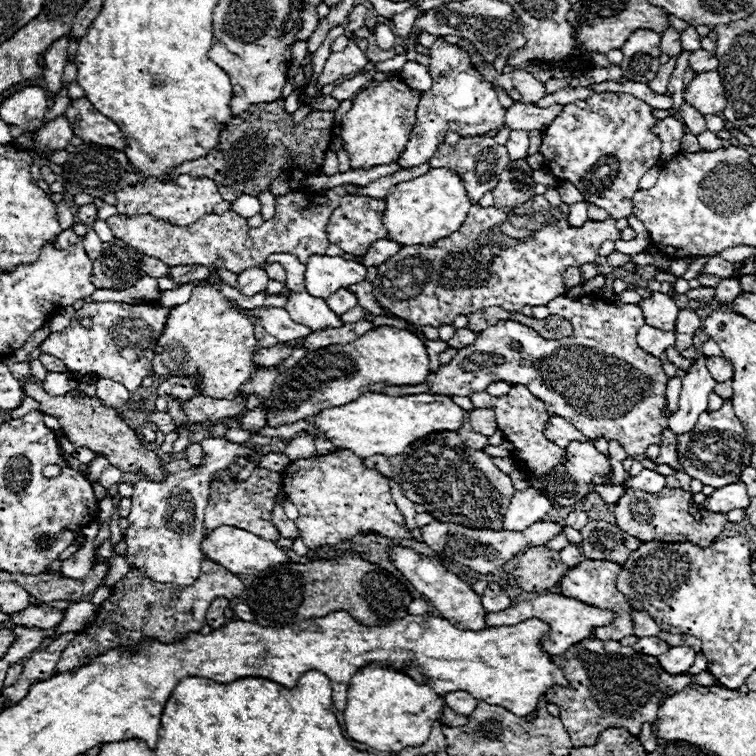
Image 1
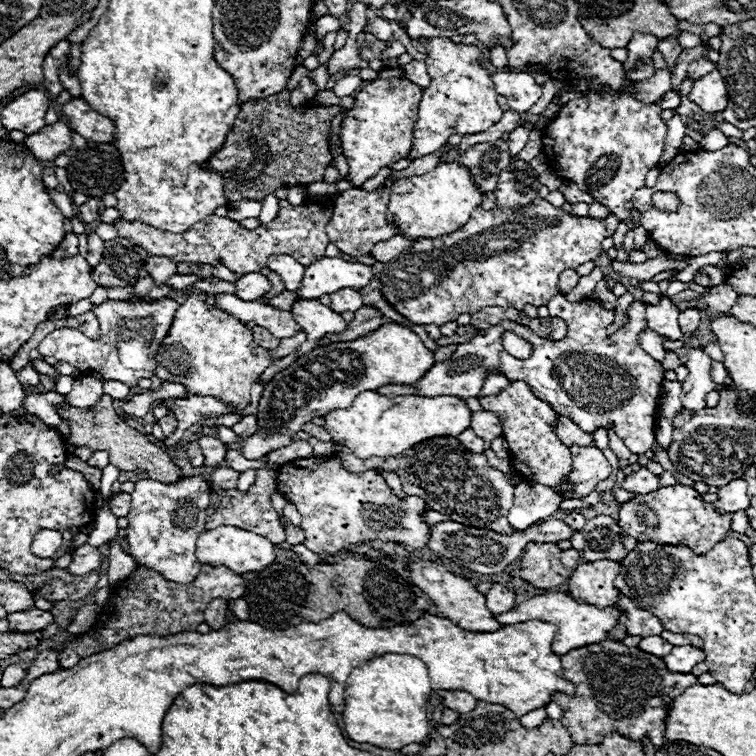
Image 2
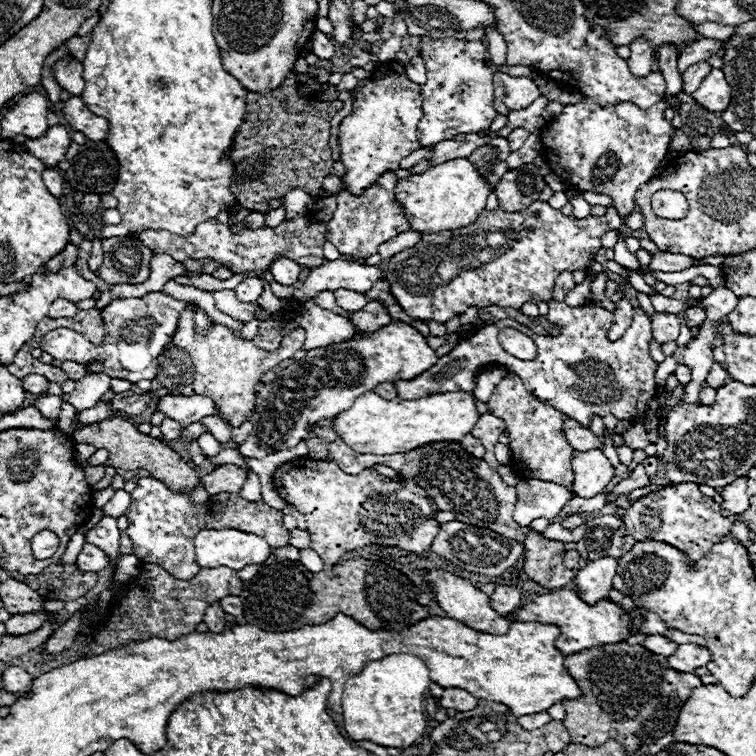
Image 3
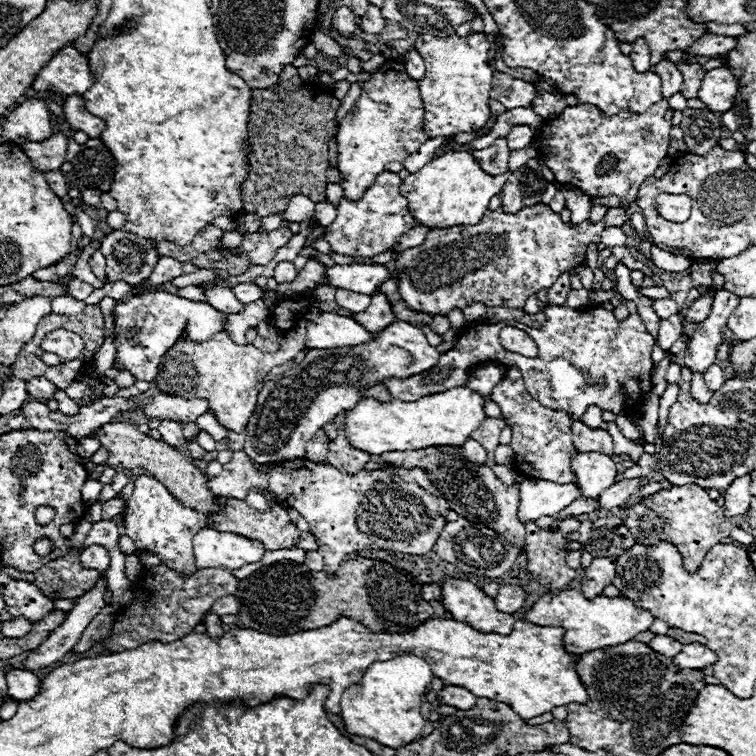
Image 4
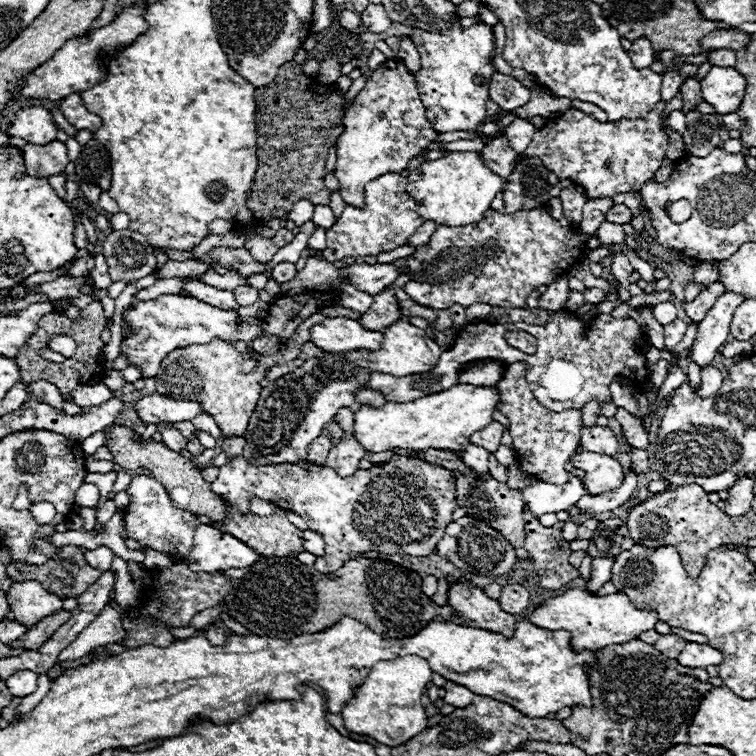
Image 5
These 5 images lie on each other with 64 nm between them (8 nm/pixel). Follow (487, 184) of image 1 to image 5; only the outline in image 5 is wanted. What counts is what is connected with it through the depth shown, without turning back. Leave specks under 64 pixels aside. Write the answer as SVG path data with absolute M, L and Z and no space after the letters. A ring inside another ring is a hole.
M500 136L482 148L482 158L484 158L484 162L488 162L488 166L496 174L500 174L504 180L508 180L510 174L514 172L514 162L518 158L518 152L514 152L510 148L508 140L504 136Z

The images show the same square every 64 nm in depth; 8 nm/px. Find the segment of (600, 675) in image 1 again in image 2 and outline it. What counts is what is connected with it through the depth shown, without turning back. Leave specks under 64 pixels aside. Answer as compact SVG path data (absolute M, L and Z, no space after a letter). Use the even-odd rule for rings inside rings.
M614 640L570 650L562 656L562 666L564 676L576 682L576 694L556 694L552 700L564 710L562 724L574 744L598 744L604 736L618 732L640 744L648 738L654 748L660 748L668 744L664 730L672 700L682 696L686 688L698 684L694 674L672 674L662 658Z

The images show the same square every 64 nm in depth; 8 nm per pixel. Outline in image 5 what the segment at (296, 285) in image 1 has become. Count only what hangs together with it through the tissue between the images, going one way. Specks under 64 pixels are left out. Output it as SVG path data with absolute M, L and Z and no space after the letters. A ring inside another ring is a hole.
M280 262L280 264L276 264L274 270L272 270L272 280L276 280L278 284L288 282L288 280L292 280L294 276L296 276L296 268L294 268L292 262Z

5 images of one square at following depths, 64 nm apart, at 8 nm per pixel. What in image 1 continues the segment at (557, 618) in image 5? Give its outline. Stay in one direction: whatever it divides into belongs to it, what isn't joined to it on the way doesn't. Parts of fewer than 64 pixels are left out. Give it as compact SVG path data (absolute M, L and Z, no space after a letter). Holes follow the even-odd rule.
M548 592L548 594L542 594L538 598L518 602L514 606L510 606L508 610L502 610L500 614L488 614L488 624L490 626L508 626L508 624L518 624L522 620L530 620L530 618L538 618L538 620L552 626L552 634L548 638L544 638L542 648L552 656L558 656L558 654L564 654L570 646L582 642L584 638L594 638L596 628L608 626L612 622L612 610L600 610L600 608L594 608L590 604L568 598L564 594Z

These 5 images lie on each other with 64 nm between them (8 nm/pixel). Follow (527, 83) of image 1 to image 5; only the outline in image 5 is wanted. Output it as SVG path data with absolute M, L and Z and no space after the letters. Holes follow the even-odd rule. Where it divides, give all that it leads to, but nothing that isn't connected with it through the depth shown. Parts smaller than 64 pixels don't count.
M496 72L490 78L490 100L502 110L514 110L530 100L530 88L522 86L522 82L512 76Z

